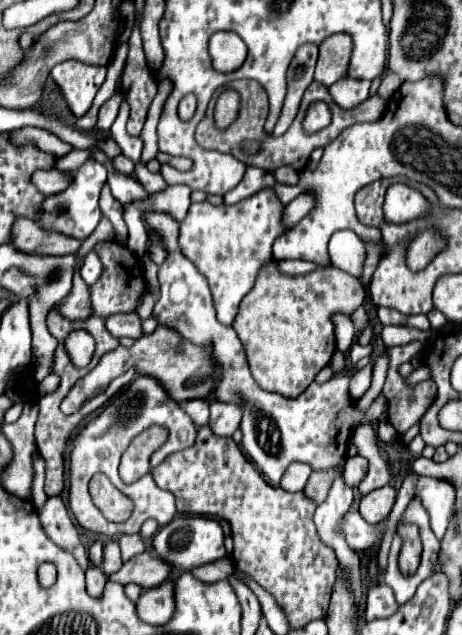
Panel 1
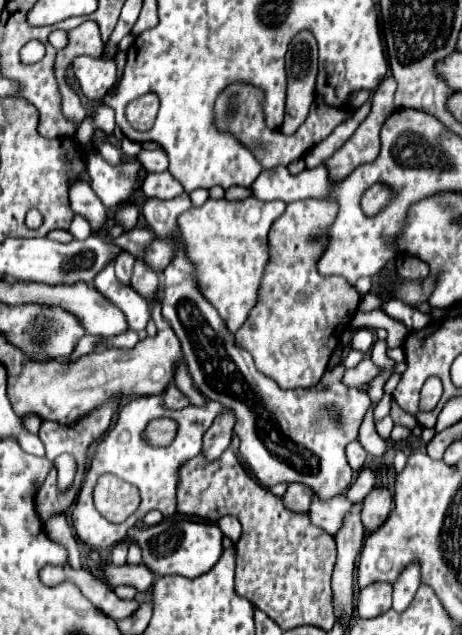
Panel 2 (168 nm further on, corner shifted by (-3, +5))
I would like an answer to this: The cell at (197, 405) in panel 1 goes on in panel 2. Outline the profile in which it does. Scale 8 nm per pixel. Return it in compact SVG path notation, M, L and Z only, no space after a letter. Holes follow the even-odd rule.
M169 384L169 388L165 388L165 392L161 396L163 396L165 408L169 408L169 410L181 410L189 404L189 400L181 394L181 390L175 384Z

